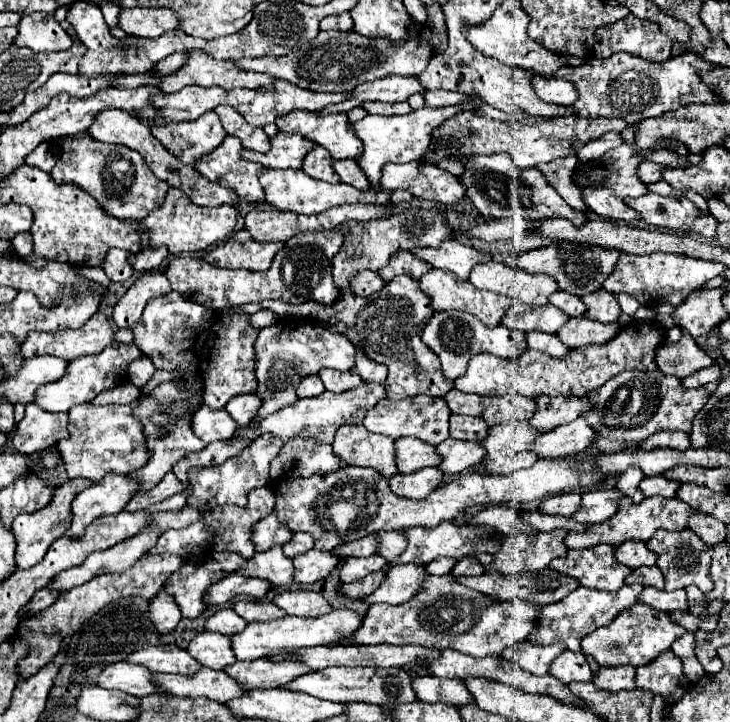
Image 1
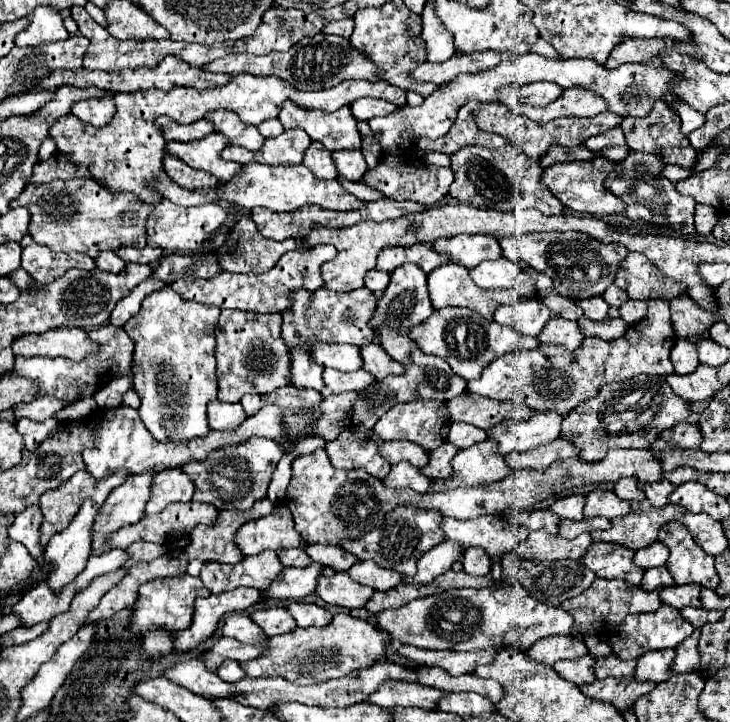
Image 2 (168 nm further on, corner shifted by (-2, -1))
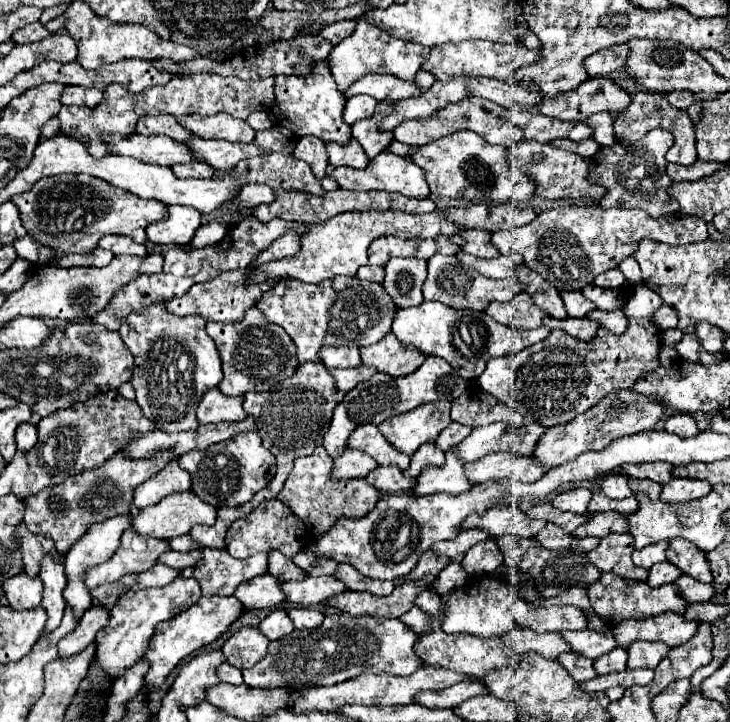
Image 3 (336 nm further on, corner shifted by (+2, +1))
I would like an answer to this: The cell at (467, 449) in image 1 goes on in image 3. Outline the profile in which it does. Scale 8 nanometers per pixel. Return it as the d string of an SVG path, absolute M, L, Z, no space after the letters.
M423 444L413 456L411 456L411 464L407 470L403 470L403 474L407 478L415 478L421 474L421 470L425 466L441 466L445 462L445 454L441 450L435 448L435 444Z

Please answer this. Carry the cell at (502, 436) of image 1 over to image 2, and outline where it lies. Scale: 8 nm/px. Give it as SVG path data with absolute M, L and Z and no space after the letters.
M487 438L485 442L473 444L465 450L459 450L453 458L453 476L447 480L445 490L451 490L453 486L477 486L479 482L499 482L511 474L511 468L503 454L497 452L497 442L493 438Z

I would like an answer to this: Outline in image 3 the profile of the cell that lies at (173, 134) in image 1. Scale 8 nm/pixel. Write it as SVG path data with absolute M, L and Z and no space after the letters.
M161 114L139 118L135 130L137 130L137 134L143 134L143 136L163 134L163 136L169 136L169 138L179 140L179 142L185 142L191 136L191 132L187 128L177 124L175 116L161 116Z

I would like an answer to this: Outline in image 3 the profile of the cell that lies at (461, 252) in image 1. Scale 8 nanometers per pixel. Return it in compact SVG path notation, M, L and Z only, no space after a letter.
M463 230L463 252L479 258L495 258L499 250L491 244L491 234L487 230Z

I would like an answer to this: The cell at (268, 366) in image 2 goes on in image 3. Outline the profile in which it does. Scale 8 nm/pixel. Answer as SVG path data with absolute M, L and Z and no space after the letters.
M249 308L241 322L207 322L207 334L213 338L221 354L225 378L219 382L219 390L227 396L243 396L251 390L269 390L281 380L293 376L299 366L295 356L295 344L289 334L281 326L269 324L257 308Z

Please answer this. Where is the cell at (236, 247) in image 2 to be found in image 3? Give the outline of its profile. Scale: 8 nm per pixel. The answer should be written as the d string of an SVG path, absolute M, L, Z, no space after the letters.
M285 232L285 234L279 236L265 252L261 252L251 266L255 268L255 266L261 266L261 264L267 264L267 262L273 262L273 260L289 258L289 256L293 256L299 248L301 248L299 236L297 236L295 232Z

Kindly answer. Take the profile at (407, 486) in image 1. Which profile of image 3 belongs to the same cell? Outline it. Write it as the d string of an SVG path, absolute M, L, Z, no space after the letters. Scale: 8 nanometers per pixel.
M379 466L373 472L369 472L365 480L381 494L409 492L415 484L415 478L405 478L397 466Z

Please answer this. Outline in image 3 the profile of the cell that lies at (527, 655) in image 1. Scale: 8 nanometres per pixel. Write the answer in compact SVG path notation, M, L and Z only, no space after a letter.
M613 626L609 632L595 632L595 630L585 630L585 632L563 632L563 638L571 644L575 654L583 654L591 660L611 652L617 648L615 636L613 636Z

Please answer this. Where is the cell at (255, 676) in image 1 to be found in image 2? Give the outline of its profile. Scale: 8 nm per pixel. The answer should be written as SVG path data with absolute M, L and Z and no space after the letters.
M337 614L333 622L323 628L295 628L293 632L273 636L269 640L269 654L243 662L241 668L251 678L281 676L289 682L297 682L299 686L307 686L345 676L357 666L371 666L373 662L383 658L387 642L389 636L379 628L373 628L369 622L353 618L349 614Z

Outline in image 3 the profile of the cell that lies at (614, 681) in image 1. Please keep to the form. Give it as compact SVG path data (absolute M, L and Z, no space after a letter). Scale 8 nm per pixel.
M615 648L613 652L593 660L593 668L597 674L621 672L621 670L625 670L625 664L627 664L627 650L623 650L623 648Z

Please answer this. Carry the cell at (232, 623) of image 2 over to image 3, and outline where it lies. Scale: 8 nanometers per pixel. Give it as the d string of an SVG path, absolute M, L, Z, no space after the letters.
M241 628L225 642L223 656L225 662L233 664L239 670L245 670L265 658L267 646L269 640L259 632L259 628Z

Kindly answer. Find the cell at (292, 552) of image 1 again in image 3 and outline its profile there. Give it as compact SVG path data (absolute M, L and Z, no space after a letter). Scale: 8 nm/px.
M271 552L269 554L269 574L279 578L281 582L303 580L305 578L305 572L301 572L301 568L293 566L291 560L287 560L281 552Z

